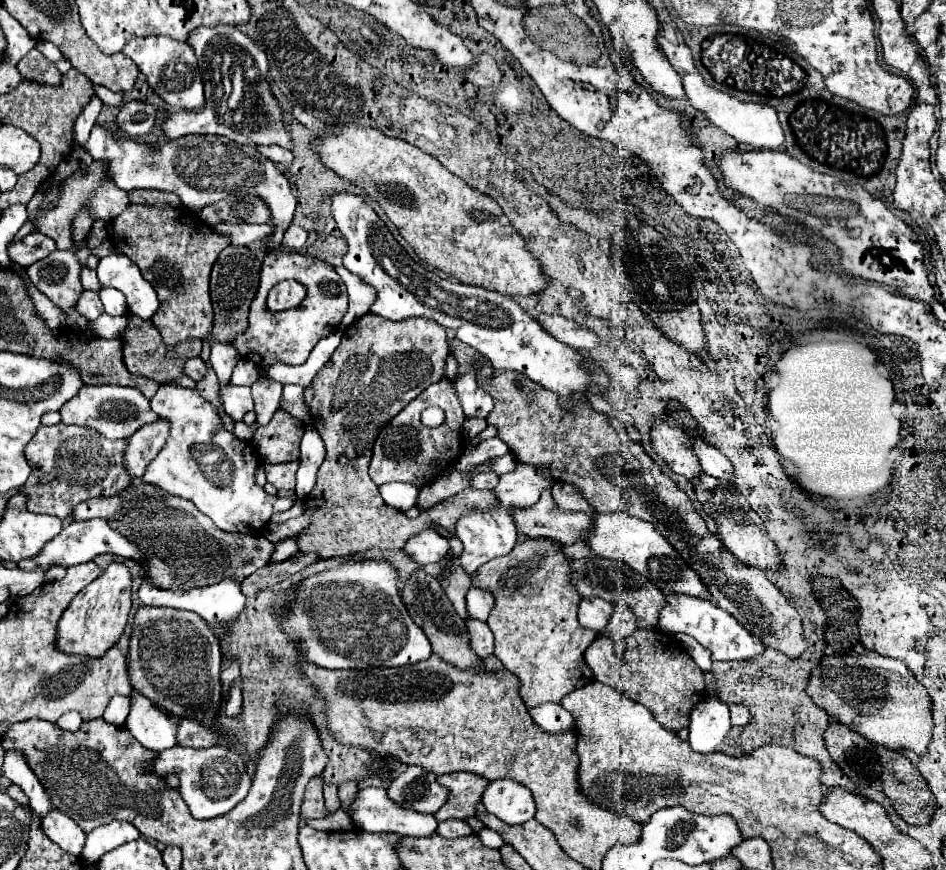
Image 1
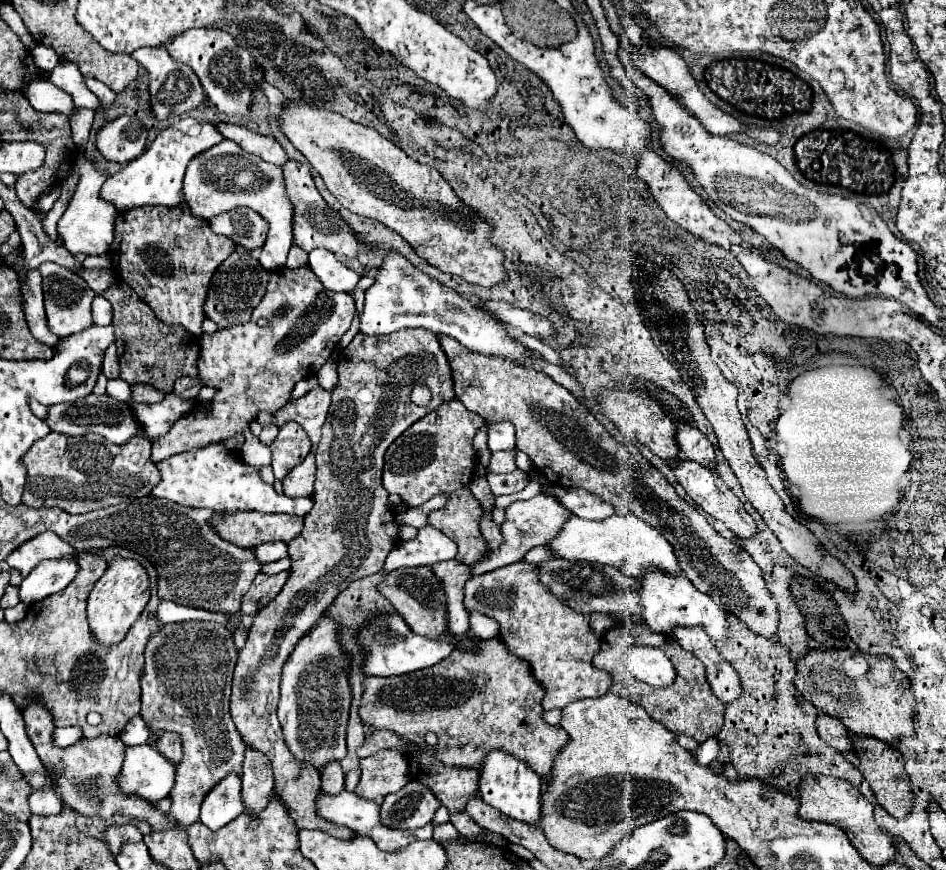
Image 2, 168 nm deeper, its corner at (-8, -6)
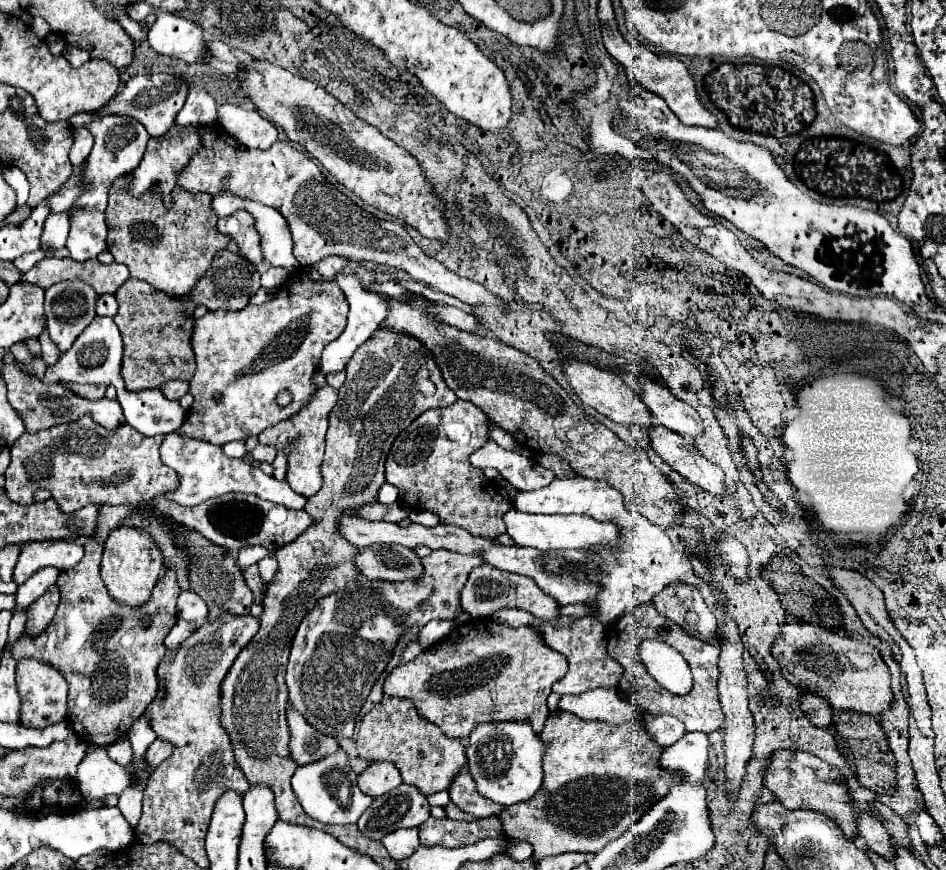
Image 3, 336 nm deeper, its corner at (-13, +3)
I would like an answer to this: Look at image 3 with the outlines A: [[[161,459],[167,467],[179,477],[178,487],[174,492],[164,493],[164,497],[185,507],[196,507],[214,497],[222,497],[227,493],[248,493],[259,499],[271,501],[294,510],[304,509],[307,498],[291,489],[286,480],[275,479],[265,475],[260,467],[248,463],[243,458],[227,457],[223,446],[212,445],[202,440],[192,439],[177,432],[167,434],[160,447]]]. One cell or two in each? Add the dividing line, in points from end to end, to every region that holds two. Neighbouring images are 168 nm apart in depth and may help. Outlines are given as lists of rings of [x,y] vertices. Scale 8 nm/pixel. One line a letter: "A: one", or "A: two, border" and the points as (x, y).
A: one

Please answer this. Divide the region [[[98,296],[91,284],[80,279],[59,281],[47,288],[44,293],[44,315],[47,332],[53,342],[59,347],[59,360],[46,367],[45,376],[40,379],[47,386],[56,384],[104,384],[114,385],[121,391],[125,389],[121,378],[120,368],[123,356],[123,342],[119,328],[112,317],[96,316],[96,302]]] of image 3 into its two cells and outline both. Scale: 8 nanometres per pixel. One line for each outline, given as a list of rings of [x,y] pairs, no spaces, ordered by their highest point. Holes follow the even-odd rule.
[[[80,279],[59,281],[47,288],[44,293],[44,315],[47,332],[59,347],[59,352],[68,351],[77,336],[85,330],[87,324],[96,317],[98,296],[91,284]]]
[[[96,316],[77,336],[72,347],[68,348],[68,351],[60,352],[59,360],[46,367],[45,376],[40,381],[47,386],[56,384],[114,385],[121,391],[125,389],[120,374],[123,350],[121,333],[112,317]]]

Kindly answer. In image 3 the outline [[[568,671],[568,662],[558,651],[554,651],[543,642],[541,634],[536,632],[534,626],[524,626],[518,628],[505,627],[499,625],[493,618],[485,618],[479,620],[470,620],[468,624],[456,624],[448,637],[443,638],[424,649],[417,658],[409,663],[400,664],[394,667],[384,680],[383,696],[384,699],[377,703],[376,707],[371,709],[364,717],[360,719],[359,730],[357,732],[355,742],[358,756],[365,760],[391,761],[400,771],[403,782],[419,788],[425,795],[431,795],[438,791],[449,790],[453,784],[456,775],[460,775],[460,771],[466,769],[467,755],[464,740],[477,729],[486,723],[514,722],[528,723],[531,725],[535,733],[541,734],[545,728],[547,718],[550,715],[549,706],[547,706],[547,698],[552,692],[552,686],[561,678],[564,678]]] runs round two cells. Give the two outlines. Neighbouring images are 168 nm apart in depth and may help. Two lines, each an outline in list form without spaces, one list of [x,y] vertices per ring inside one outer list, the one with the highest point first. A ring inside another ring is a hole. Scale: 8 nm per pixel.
[[[485,618],[456,624],[448,637],[424,649],[413,661],[394,667],[384,680],[382,692],[383,696],[412,703],[420,717],[435,724],[451,739],[467,740],[482,724],[500,722],[528,723],[535,733],[541,734],[550,715],[547,698],[552,686],[567,671],[567,659],[549,648],[534,626],[511,628]]]
[[[384,696],[376,707],[360,719],[355,742],[358,756],[365,760],[391,761],[400,771],[403,782],[419,788],[425,795],[449,790],[456,775],[466,769],[467,755],[465,744],[460,739],[446,737],[435,724],[420,717],[412,703],[405,699]]]

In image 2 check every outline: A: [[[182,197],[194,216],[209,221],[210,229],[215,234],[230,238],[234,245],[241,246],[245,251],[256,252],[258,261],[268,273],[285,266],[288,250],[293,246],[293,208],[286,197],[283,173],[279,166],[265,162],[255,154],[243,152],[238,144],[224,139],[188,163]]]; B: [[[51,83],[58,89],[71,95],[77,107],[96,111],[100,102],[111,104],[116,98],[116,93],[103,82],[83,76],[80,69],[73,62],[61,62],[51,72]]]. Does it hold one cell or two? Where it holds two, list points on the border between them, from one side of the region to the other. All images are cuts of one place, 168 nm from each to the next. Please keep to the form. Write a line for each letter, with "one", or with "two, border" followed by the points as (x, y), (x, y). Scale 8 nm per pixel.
A: two, border (208, 220), (234, 207), (250, 207), (268, 226), (265, 239), (257, 252)
B: two, border (83, 76), (83, 83), (101, 101)

